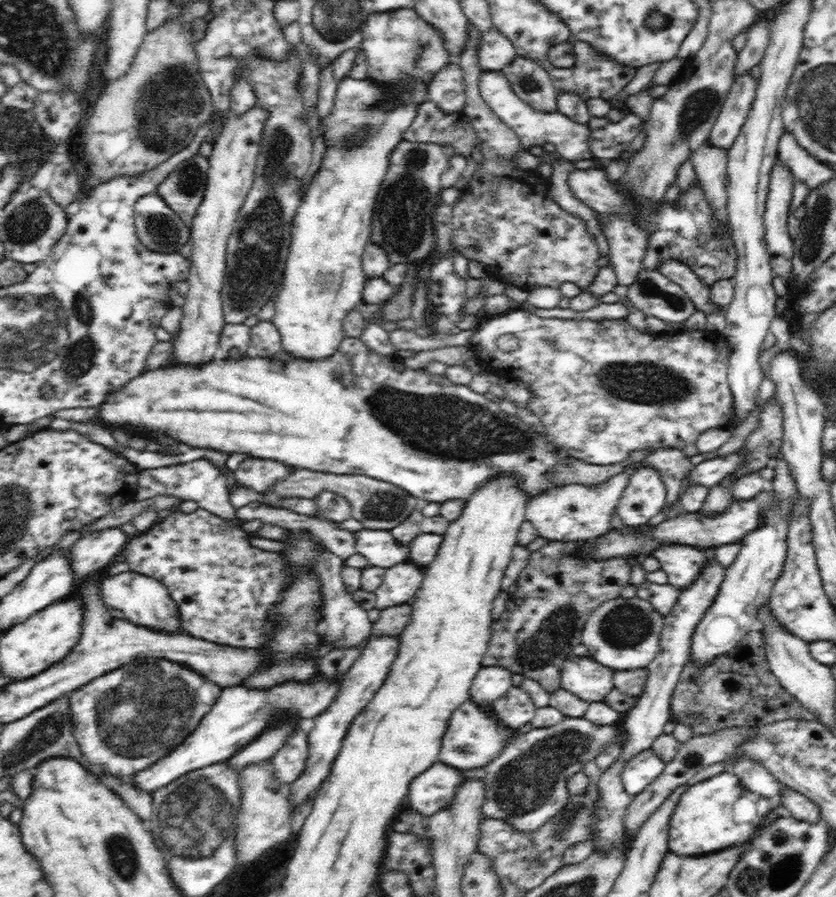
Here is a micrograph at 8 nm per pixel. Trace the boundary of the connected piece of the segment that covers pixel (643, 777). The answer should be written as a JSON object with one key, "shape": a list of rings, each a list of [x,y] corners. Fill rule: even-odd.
{"shape":[[[652,748],[630,758],[621,772],[626,792],[632,796],[640,794],[664,772],[666,762],[654,754]]]}

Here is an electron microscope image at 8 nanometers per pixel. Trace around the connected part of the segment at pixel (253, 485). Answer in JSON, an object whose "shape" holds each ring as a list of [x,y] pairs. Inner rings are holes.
{"shape":[[[251,457],[239,464],[234,477],[237,485],[266,495],[273,484],[282,482],[293,471],[294,468],[280,461]]]}

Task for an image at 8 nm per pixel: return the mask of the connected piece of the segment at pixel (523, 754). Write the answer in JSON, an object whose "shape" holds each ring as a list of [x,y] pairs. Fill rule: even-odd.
{"shape":[[[566,717],[554,726],[519,734],[492,762],[478,770],[464,770],[462,774],[466,779],[484,781],[482,813],[486,818],[500,819],[524,833],[531,833],[565,808],[568,778],[582,772],[584,764],[595,760],[606,746],[611,743],[622,746],[622,742],[623,734],[614,725],[600,726],[586,717]]]}

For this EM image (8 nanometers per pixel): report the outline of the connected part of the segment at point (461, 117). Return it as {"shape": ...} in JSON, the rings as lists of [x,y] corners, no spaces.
{"shape":[[[425,100],[418,106],[418,114],[402,134],[408,142],[428,142],[454,148],[455,154],[472,156],[472,150],[480,147],[480,138],[464,112],[445,113],[435,102]]]}

